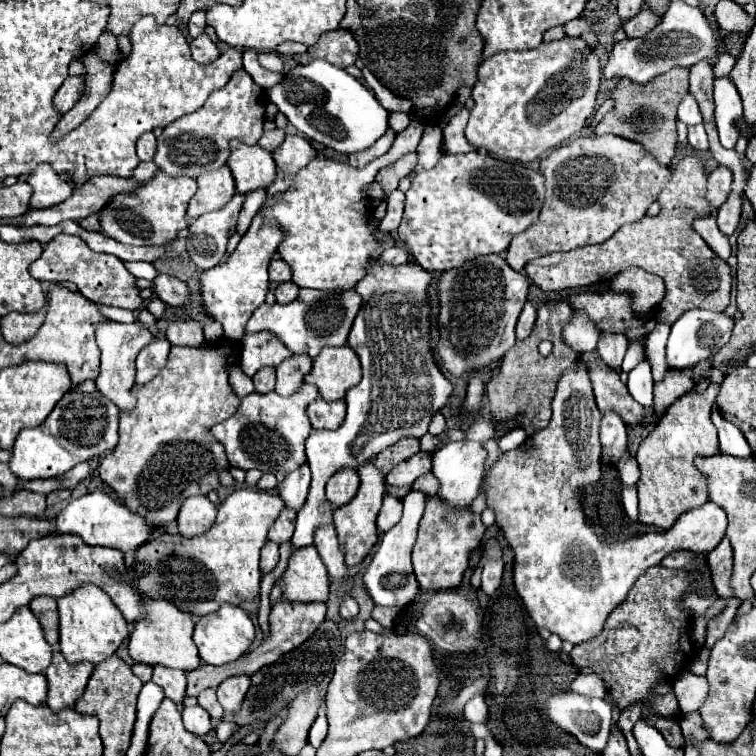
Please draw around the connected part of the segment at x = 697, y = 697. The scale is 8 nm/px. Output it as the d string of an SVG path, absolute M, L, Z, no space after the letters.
M690 671L681 672L674 681L674 693L684 713L698 711L700 703L704 701L706 691L708 691L706 677L698 677Z

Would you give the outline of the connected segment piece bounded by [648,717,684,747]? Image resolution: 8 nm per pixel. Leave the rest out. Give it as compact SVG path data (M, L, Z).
M650 717L648 721L654 723L654 727L664 735L666 743L672 745L672 747L682 747L684 745L684 737L682 737L682 731L680 731L680 725L676 721L678 717L674 719L662 719L662 717Z

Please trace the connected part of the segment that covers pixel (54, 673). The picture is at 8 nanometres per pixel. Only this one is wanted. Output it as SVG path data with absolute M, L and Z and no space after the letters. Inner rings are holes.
M62 651L52 653L52 663L46 669L48 679L48 697L46 705L52 711L60 711L64 707L72 707L76 699L84 693L86 683L92 675L94 665L88 661L80 663L68 663L62 655Z

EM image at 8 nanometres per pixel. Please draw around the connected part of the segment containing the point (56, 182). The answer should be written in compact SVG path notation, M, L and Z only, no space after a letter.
M40 163L26 179L26 183L32 187L30 207L32 209L44 209L62 203L72 195L72 185L64 181L48 163Z

